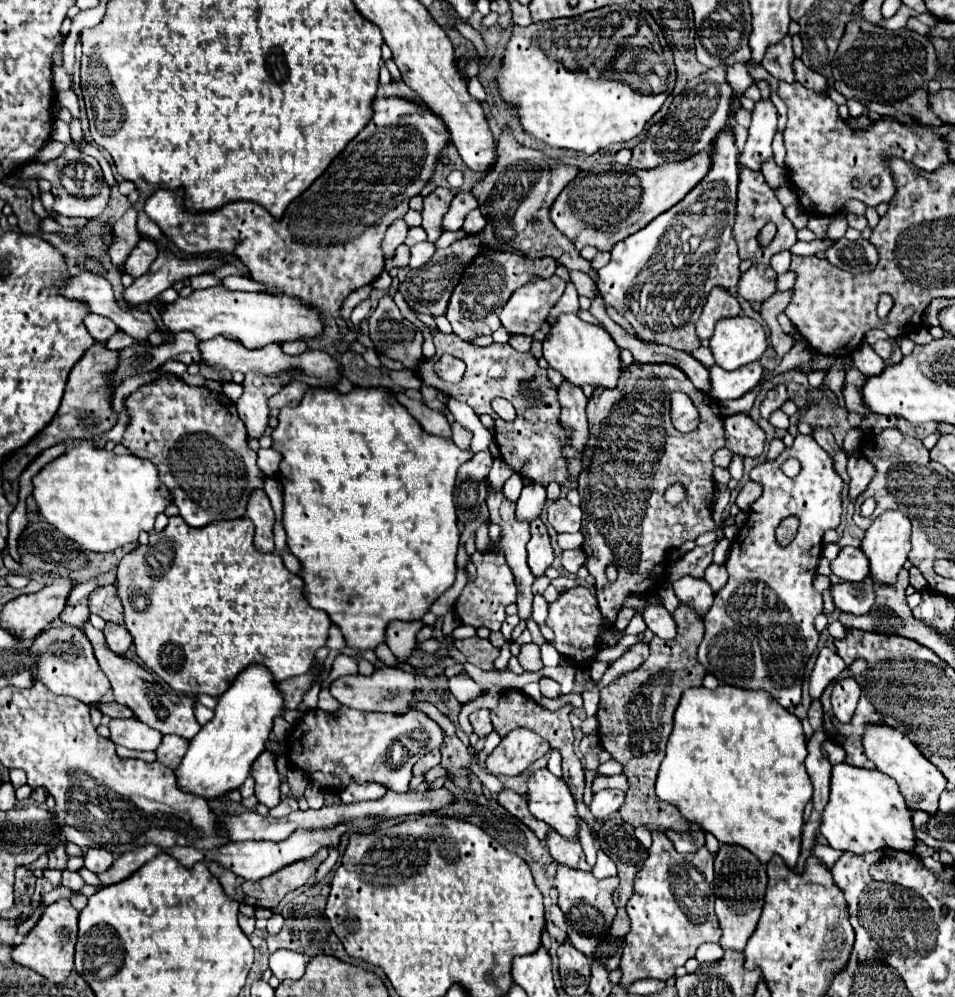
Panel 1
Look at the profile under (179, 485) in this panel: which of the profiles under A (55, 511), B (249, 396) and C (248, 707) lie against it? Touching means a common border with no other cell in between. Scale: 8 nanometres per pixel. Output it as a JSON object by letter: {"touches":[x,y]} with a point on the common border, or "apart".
{"A":{"touches":[157,473]},"B":{"touches":[241,419]},"C":"apart"}

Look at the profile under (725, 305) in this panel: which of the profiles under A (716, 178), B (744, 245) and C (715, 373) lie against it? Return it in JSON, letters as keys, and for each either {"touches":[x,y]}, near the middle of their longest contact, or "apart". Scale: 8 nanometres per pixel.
{"A":{"touches":[703,306]},"B":"apart","C":"apart"}

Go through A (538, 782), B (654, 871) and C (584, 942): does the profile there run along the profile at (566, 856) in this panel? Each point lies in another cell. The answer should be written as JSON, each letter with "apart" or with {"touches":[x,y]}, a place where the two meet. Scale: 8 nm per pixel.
{"A":{"touches":[562,835]},"B":"apart","C":{"touches":[574,868]}}

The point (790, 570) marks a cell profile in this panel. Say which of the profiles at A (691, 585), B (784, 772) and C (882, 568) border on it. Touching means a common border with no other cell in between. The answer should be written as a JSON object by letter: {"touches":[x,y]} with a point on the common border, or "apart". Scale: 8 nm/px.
{"A":{"touches":[710,606]},"B":{"touches":[758,689]},"C":"apart"}

